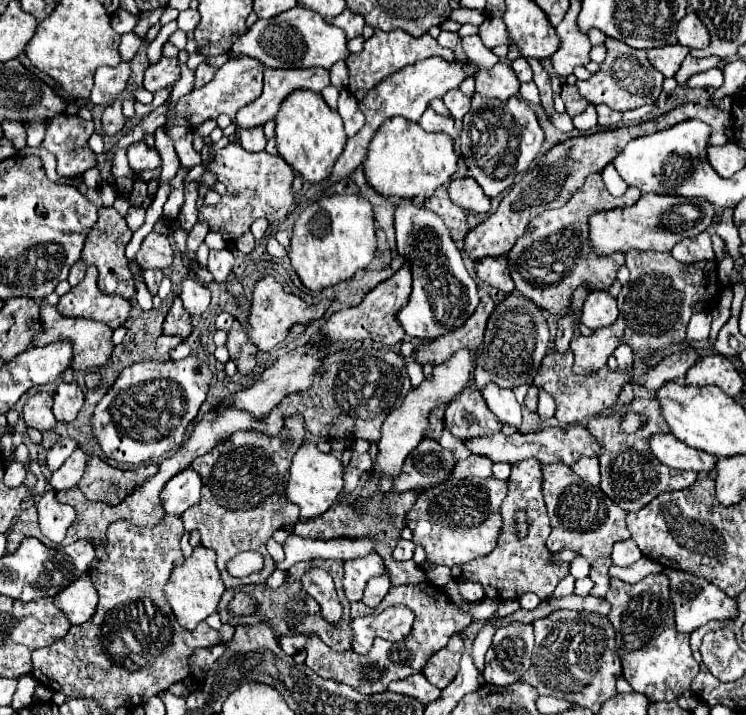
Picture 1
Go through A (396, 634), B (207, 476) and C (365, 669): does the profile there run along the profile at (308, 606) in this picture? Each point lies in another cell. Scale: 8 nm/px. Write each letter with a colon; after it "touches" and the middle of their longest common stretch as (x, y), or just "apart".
A: touches (351, 637)
B: touches (254, 583)
C: touches (327, 643)

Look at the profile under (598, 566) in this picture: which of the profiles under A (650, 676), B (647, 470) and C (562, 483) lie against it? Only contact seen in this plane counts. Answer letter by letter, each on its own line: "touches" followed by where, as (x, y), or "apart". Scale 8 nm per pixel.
A: touches (607, 588)
B: apart
C: touches (599, 557)

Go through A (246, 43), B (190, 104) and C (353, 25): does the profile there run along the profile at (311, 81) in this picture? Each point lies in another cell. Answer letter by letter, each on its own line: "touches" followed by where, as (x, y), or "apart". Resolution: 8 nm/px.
A: touches (297, 68)
B: touches (256, 98)
C: apart

